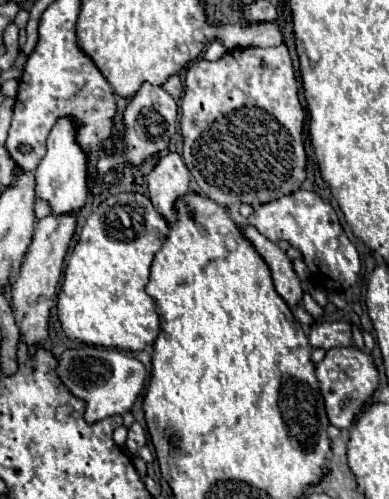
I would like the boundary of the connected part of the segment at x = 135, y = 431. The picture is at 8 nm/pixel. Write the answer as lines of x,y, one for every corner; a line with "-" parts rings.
133,422
133,426
129,428
129,436
127,436
127,444
125,444
125,446
131,450
133,456
137,456
139,448
141,448
145,442
147,442
147,438
145,438
143,426
141,426
139,422

